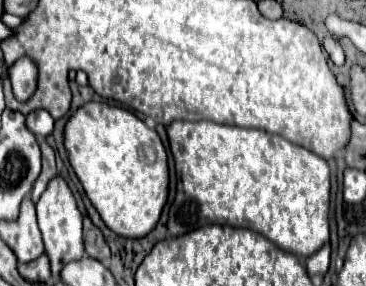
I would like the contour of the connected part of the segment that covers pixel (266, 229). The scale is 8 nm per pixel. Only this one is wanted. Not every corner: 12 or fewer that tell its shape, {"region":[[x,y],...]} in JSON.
{"region":[[174,121],[170,235],[330,243],[330,167],[268,131]]}

